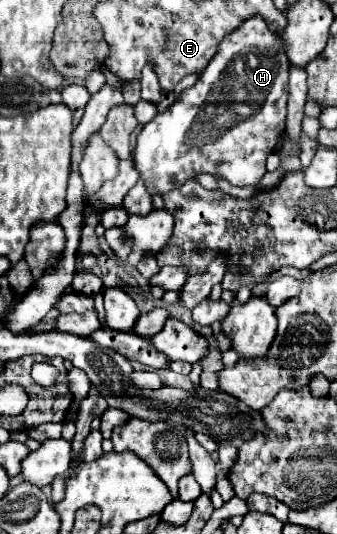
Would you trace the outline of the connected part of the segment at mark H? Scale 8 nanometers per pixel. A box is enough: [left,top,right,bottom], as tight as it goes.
[133,17,289,195]

